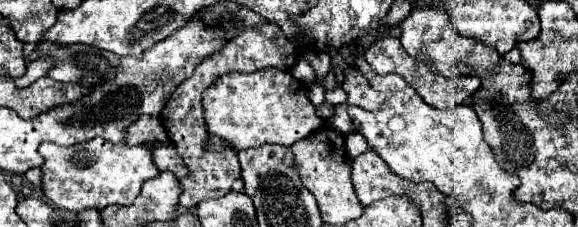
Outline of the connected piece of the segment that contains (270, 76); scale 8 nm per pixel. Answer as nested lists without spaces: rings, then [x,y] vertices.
[[[263,69],[253,73],[227,73],[215,79],[203,93],[203,115],[207,131],[219,135],[237,151],[279,143],[291,147],[295,141],[323,127],[323,119],[307,97],[307,85],[287,71]]]

